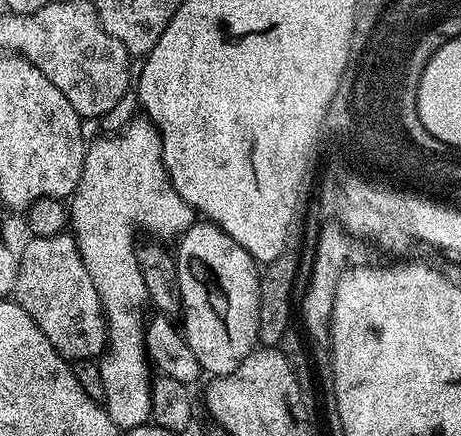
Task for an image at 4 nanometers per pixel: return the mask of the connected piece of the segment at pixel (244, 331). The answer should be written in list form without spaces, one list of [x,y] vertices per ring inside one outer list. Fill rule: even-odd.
[[[195,222],[181,235],[175,253],[179,290],[182,292],[184,308],[183,335],[191,350],[201,363],[202,369],[210,377],[231,374],[243,358],[247,358],[258,347],[259,302],[261,301],[261,272],[258,261],[231,234],[227,234],[218,224]]]

